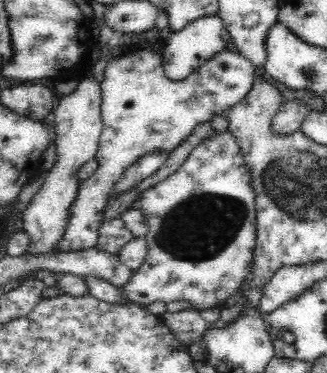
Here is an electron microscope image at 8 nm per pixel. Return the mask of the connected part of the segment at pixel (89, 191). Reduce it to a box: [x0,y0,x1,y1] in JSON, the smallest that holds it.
[54,51,256,252]

